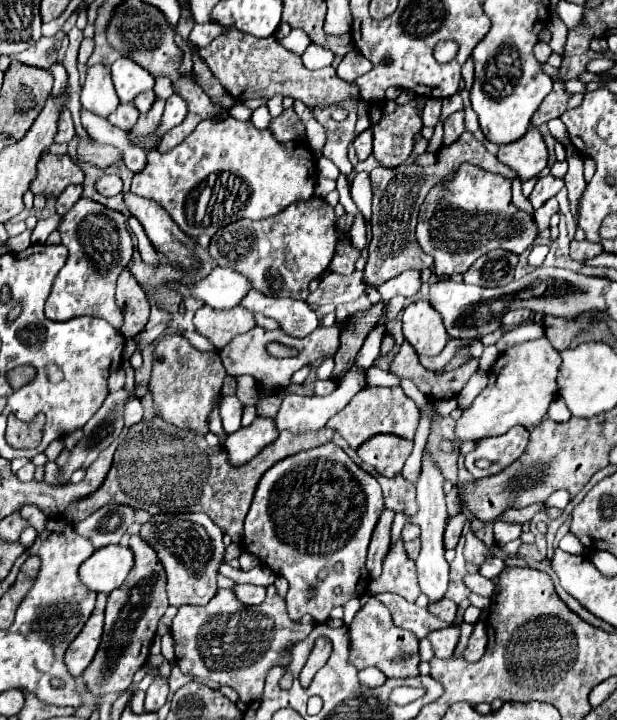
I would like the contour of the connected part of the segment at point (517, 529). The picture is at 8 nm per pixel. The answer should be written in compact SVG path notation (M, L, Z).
M494 520L494 540L502 546L510 540L520 538L522 526L516 522L506 522L506 520Z

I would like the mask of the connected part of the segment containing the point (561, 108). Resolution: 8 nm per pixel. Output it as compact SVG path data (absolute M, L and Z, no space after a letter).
M562 78L554 80L554 88L548 94L548 98L544 98L544 102L540 104L540 110L536 110L536 114L532 116L532 124L540 126L552 118L560 118L568 108L576 108L582 102L582 98L584 98L584 94L566 92Z

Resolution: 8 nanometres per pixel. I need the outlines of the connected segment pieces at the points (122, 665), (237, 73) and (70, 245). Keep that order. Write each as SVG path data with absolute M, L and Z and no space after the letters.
M130 536L130 550L134 552L134 566L124 584L108 594L104 634L94 654L92 666L88 666L88 670L84 670L82 674L86 688L98 698L108 694L122 694L130 686L134 674L148 662L150 644L156 634L158 620L168 608L166 574L156 552L140 536Z
M236 26L224 28L224 34L214 38L206 48L200 48L200 56L206 60L212 74L230 92L232 98L272 98L276 94L284 94L302 100L312 110L326 110L330 106L338 106L344 100L360 98L360 88L346 86L346 82L338 78L332 66L320 70L306 70L302 58L285 49L276 36L252 38L250 34L238 32Z
M80 198L64 216L58 230L62 234L62 244L68 248L68 262L52 284L52 292L44 308L46 316L56 322L84 314L98 316L120 330L124 314L114 302L114 288L118 274L126 268L134 249L131 233L127 229L127 218L118 211L94 202L92 198Z

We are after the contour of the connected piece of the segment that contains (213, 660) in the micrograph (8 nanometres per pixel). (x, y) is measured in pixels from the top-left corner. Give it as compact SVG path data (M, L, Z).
M268 586L266 600L258 606L246 606L234 598L232 590L218 590L218 594L206 606L180 606L172 622L172 636L176 642L176 664L192 678L212 680L220 686L230 686L238 692L240 702L250 704L262 696L266 672L276 664L288 664L284 650L298 640L304 640L314 628L312 618L304 616L300 622L292 622L286 614L286 602L278 596L274 586Z

